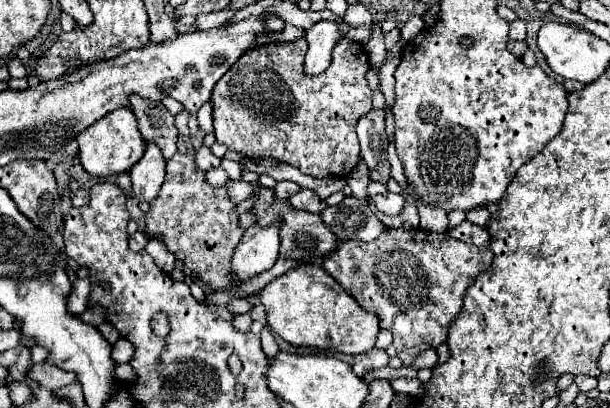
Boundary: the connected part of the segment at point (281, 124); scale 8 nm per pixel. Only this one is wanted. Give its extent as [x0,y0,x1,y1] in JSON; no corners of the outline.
[211,37,371,179]

